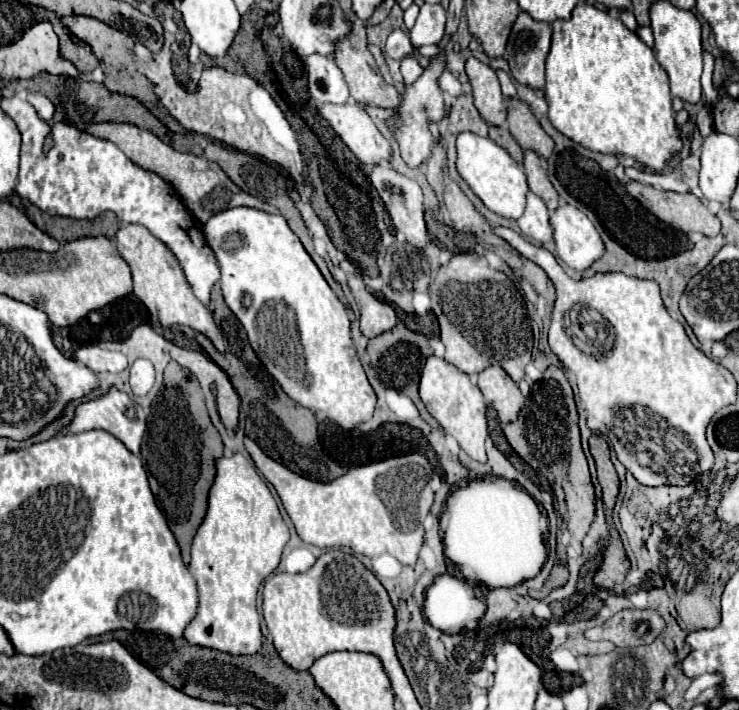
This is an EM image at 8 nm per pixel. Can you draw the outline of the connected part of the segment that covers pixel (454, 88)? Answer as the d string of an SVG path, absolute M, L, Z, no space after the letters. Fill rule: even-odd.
M442 71L442 75L438 77L438 87L442 89L442 91L446 91L448 95L452 95L452 97L458 97L458 95L462 95L462 87L460 87L460 81L450 73L450 71Z

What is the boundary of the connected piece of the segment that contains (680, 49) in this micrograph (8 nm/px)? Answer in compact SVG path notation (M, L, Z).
M658 1L650 11L652 31L654 31L654 51L658 62L668 73L670 91L674 97L680 97L684 103L696 105L702 97L702 41L700 41L700 23L692 11L676 9L668 1Z

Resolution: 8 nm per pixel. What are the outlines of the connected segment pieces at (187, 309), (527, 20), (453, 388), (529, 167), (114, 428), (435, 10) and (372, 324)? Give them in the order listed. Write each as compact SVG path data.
M122 225L116 233L116 247L132 269L134 295L148 307L150 315L160 321L162 327L188 325L194 331L206 335L214 343L214 347L224 353L224 337L216 327L212 313L194 297L184 271L180 269L180 263L160 239L152 237L152 233L148 233L148 229L144 229L142 225Z
M524 11L518 15L506 47L516 81L534 89L544 87L544 61L550 49L550 37L552 29L548 23L536 21Z
M430 357L424 365L420 379L420 397L428 413L442 425L442 429L448 435L452 435L472 459L486 463L484 443L488 439L488 421L486 421L486 403L478 385L474 385L466 373L446 363L444 359Z
M526 151L524 153L524 169L526 169L530 191L534 191L546 203L546 207L550 211L554 211L558 207L558 203L560 203L560 197L558 197L554 185L550 183L548 175L546 175L542 159L536 153Z
M112 389L108 391L104 397L100 399L94 399L94 401L88 401L88 403L82 403L78 409L76 409L76 417L70 425L72 431L90 431L90 429L102 429L102 431L108 431L112 433L116 439L120 439L126 449L134 455L140 455L140 445L142 445L142 439L146 435L146 419L138 415L138 405L122 391L118 389Z
M424 3L420 7L420 15L410 29L412 45L434 45L444 39L444 25L446 25L446 11L440 5Z
M366 287L352 289L354 297L358 297L360 303L360 329L366 337L376 337L386 331L390 331L396 325L396 313L388 303L378 301L374 295L366 291Z

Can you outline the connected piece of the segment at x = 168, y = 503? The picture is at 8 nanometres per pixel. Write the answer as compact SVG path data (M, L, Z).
M170 361L164 371L164 385L152 405L142 459L148 471L150 489L160 501L186 565L190 563L192 539L206 515L208 491L216 477L216 459L222 455L224 445L220 433L208 417L198 379L176 361Z

